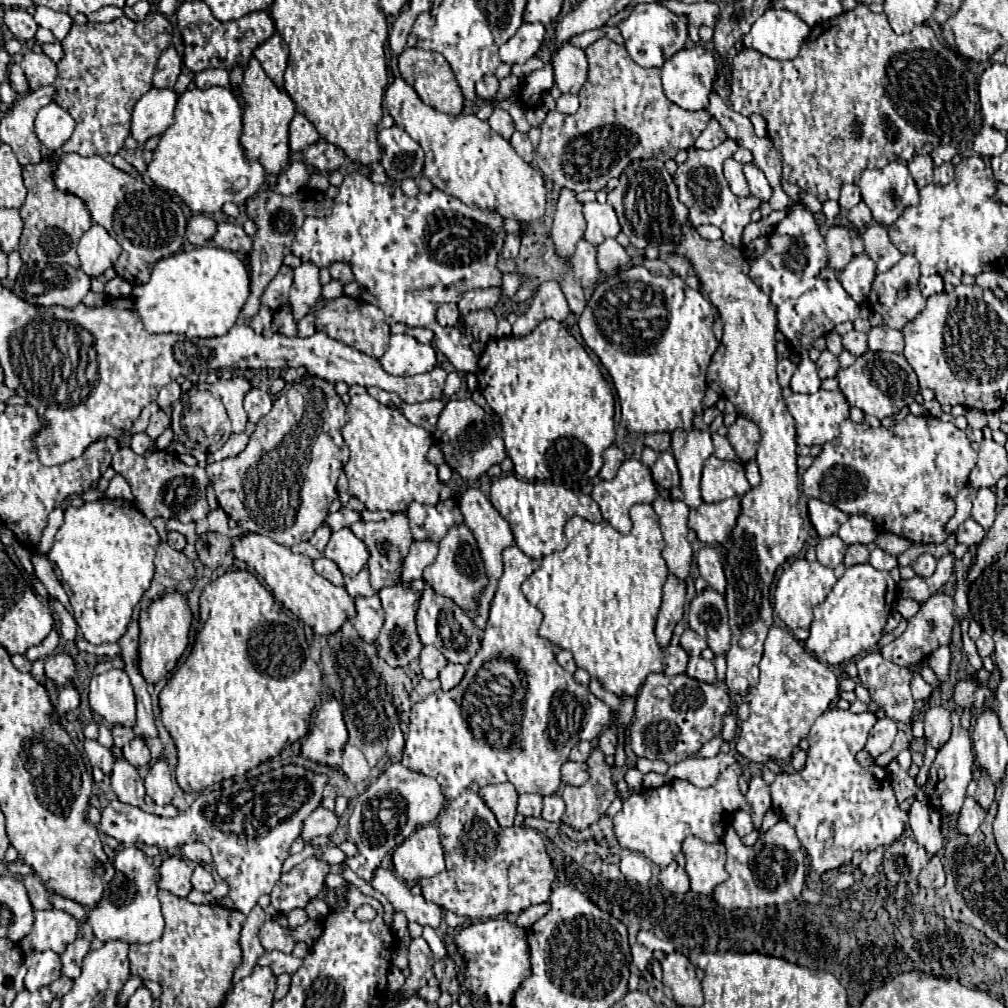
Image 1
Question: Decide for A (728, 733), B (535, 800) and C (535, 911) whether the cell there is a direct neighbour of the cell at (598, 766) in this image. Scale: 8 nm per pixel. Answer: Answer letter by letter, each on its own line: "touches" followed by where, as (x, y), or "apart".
A: apart
B: apart
C: apart

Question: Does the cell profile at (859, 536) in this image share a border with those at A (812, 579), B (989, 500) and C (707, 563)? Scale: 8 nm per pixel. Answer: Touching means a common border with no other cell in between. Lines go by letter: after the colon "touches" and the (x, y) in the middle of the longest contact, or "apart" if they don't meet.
A: apart
B: apart
C: apart

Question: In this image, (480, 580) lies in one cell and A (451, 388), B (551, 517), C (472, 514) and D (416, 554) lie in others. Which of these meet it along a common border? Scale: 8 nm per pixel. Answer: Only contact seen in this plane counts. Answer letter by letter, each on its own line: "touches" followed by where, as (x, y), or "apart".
A: apart
B: apart
C: touches (482, 564)
D: touches (433, 561)

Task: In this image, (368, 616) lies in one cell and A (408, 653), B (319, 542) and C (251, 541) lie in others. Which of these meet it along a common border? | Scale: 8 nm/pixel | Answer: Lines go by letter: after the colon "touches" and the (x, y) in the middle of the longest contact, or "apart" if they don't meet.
A: touches (384, 615)
B: apart
C: touches (354, 609)

